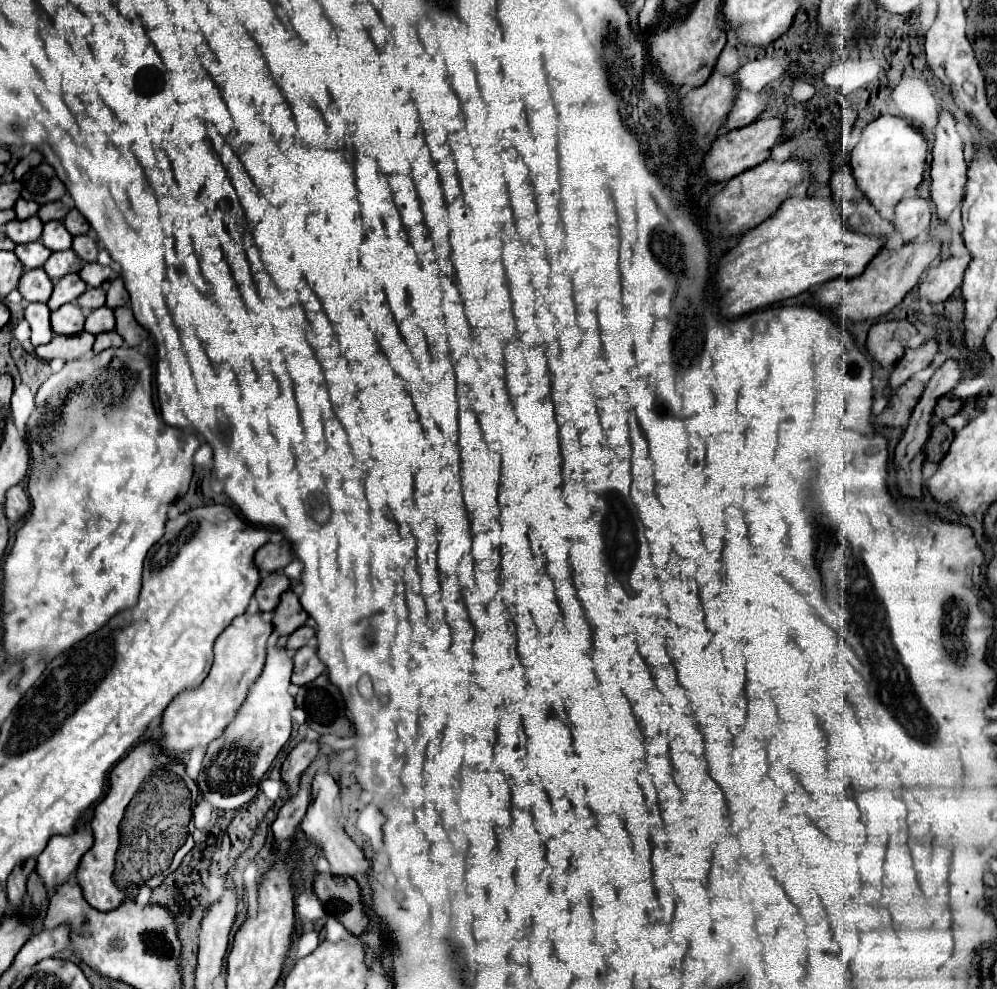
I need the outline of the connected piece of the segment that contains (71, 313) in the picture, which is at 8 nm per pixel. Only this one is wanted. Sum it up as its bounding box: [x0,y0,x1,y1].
[52,303,84,335]

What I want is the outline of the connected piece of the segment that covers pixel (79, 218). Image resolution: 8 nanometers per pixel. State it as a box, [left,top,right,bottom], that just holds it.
[64,209,90,235]

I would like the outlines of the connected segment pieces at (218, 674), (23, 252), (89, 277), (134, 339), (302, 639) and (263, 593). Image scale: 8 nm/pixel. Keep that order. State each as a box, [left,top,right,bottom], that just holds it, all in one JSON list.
[[158,613,272,757],[14,241,52,269],[78,263,116,287],[114,307,142,347],[286,625,314,651],[254,571,290,613]]

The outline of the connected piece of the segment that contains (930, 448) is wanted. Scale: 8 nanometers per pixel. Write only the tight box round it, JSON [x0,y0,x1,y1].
[926,421,954,461]

